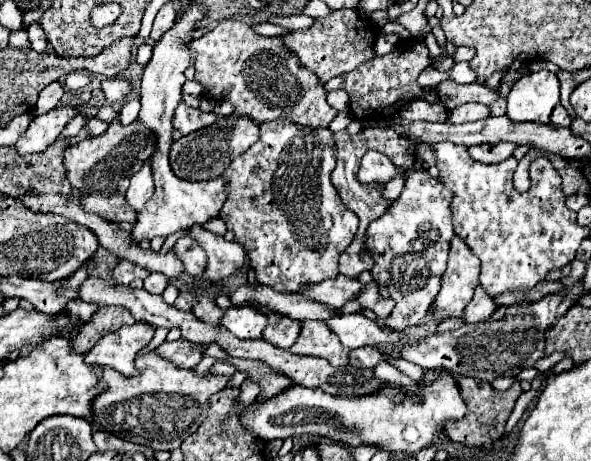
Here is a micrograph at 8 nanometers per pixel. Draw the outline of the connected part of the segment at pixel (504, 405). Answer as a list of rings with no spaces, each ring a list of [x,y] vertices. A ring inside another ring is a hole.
[[[453,374],[453,376],[459,382],[461,396],[463,396],[463,400],[467,404],[467,414],[465,414],[465,418],[461,418],[457,422],[447,422],[447,426],[445,426],[447,436],[451,440],[463,442],[463,444],[491,444],[491,442],[495,442],[505,430],[505,424],[507,424],[507,418],[511,416],[515,400],[523,392],[519,382],[515,382],[505,392],[497,392],[489,382],[481,382],[481,380],[467,378],[467,376],[457,376],[457,374]]]

